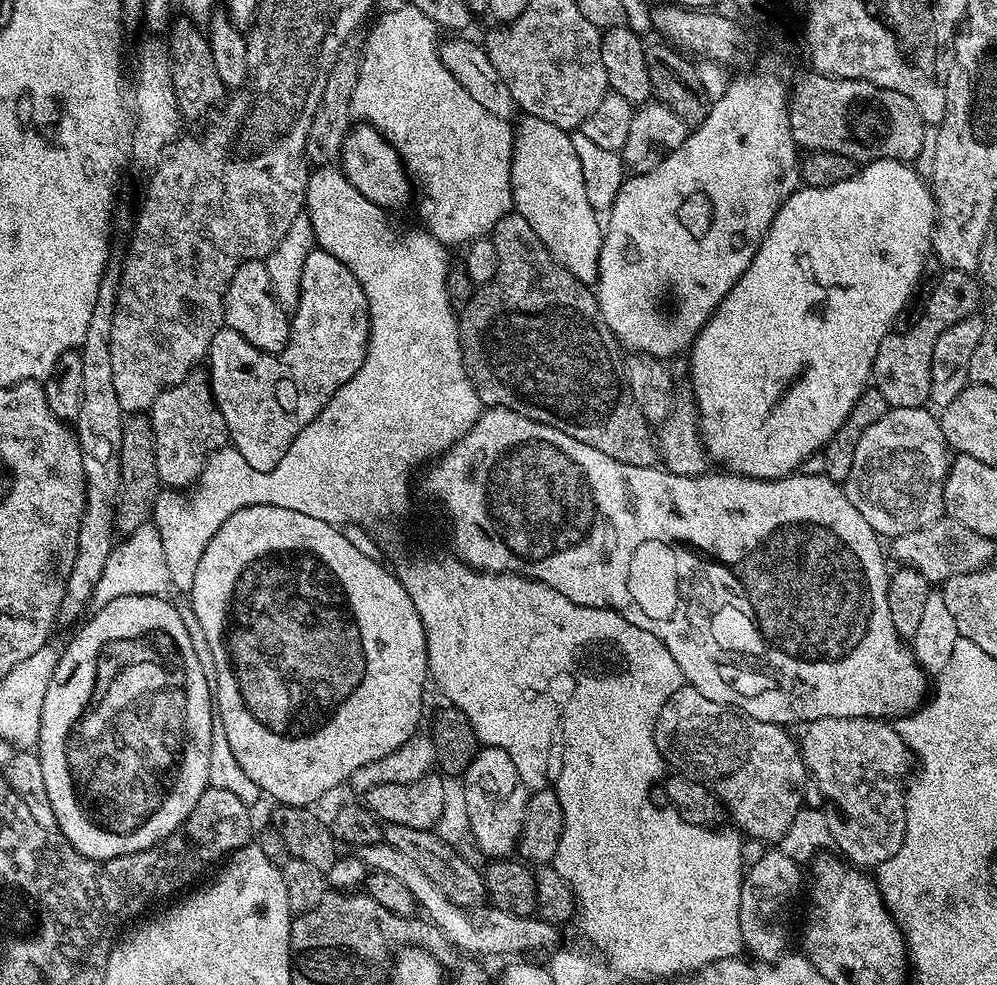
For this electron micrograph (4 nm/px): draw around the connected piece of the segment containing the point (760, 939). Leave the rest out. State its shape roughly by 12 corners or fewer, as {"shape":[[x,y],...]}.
{"shape":[[781,850],[747,865],[740,942],[760,962],[789,951],[801,865]]}

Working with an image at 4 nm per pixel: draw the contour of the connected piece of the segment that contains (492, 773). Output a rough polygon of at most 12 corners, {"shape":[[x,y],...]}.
{"shape":[[481,747],[462,783],[488,858],[517,847],[530,795],[501,748]]}

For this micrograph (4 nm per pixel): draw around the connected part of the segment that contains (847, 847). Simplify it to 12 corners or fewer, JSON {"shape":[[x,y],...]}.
{"shape":[[818,718],[798,740],[855,867],[904,841],[910,753],[891,723]]}

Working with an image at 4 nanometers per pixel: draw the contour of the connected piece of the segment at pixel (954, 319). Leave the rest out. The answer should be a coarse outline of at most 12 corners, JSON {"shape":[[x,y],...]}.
{"shape":[[951,270],[914,326],[878,346],[871,383],[889,408],[929,403],[934,342],[979,309]]}

